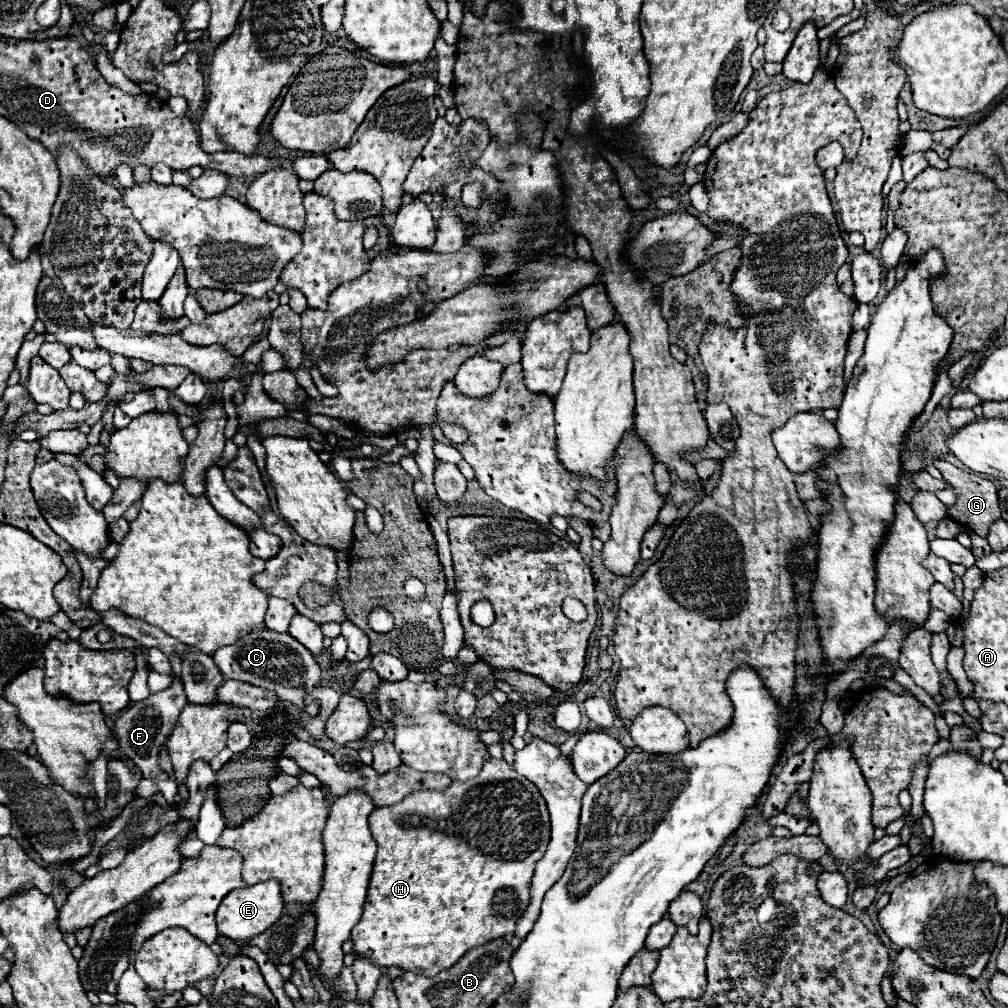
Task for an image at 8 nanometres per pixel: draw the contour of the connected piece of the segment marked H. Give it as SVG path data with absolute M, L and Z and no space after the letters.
M488 759L478 773L478 777L470 781L454 781L446 791L414 791L404 801L390 805L390 807L378 807L370 815L370 831L374 841L378 843L378 853L374 859L374 869L368 885L368 895L364 903L364 913L360 921L352 929L352 941L354 941L354 953L368 955L378 967L392 967L398 965L404 971L412 971L416 975L436 975L448 967L452 967L468 949L484 945L496 937L514 933L516 921L522 917L524 909L528 907L528 895L530 895L530 879L534 873L536 863L540 857L544 857L550 837L550 817L546 809L546 801L542 799L540 791L534 783L530 783L526 777L518 775L514 769L506 765L504 759Z

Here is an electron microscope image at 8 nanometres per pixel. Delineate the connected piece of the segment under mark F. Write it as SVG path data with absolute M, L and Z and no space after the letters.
M172 675L172 685L156 695L150 695L148 699L144 699L140 705L130 705L128 709L124 709L120 713L120 717L114 721L112 733L118 741L118 751L122 751L126 757L134 757L134 763L142 769L144 777L156 777L162 773L156 757L160 747L166 743L166 737L170 735L180 709L188 703L186 693L184 693L184 685L180 681L180 677Z

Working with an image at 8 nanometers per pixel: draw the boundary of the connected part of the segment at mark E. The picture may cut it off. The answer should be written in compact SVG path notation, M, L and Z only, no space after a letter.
M270 879L250 887L234 889L228 897L224 897L224 901L216 911L216 923L218 931L224 937L234 941L250 941L252 937L264 933L274 921L278 921L282 917L282 911L284 911L284 901L280 897L280 883Z

